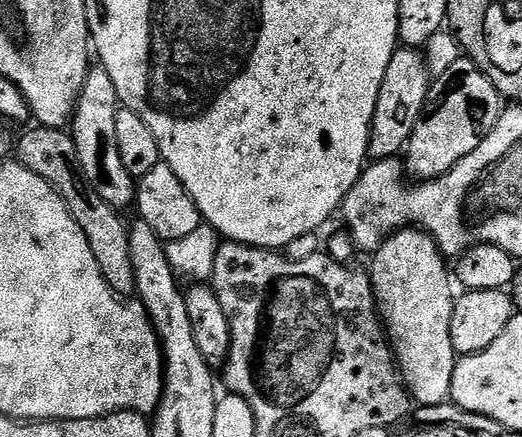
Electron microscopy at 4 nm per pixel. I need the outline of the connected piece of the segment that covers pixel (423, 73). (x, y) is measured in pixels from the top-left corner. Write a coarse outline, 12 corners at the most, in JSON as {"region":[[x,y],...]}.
{"region":[[397,49],[374,105],[369,160],[407,148],[424,112],[425,52]]}

